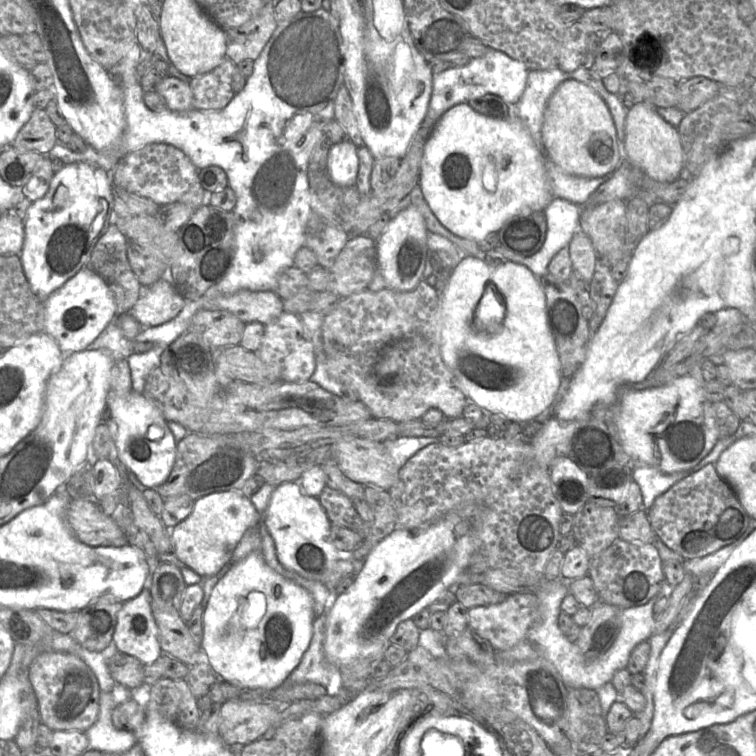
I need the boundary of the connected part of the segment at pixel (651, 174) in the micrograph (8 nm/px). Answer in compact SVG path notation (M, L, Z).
M649 102L637 103L629 109L624 146L630 164L642 171L651 182L673 182L685 175L683 147L678 130L664 120Z

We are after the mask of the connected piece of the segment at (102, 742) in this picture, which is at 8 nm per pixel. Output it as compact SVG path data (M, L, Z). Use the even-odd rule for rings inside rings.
M100 690L97 720L85 731L88 750L121 754L137 744L132 731L117 730L113 726L111 714L115 707L115 695L112 692Z

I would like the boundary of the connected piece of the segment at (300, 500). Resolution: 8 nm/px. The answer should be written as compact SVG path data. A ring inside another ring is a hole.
M294 482L282 483L271 495L264 522L285 568L307 579L325 581L338 560L338 549L330 540L331 521L316 497L305 494Z

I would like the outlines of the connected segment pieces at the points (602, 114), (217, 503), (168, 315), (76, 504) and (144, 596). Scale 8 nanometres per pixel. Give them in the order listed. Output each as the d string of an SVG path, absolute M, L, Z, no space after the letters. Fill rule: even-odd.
M565 80L554 91L544 111L542 151L565 172L582 177L603 177L616 170L621 155L612 115L599 94L588 85Z
M238 491L215 492L195 500L194 508L184 520L170 528L176 557L187 567L210 577L229 564L233 550L244 533L260 521L260 515L248 497Z
M167 277L142 289L138 301L125 315L131 315L141 326L157 326L175 318L184 305L184 297Z
M87 499L72 500L67 509L67 524L76 538L91 547L121 546L125 535L116 522Z
M143 588L137 596L122 603L112 642L118 652L133 656L144 665L155 662L163 654L150 589Z

